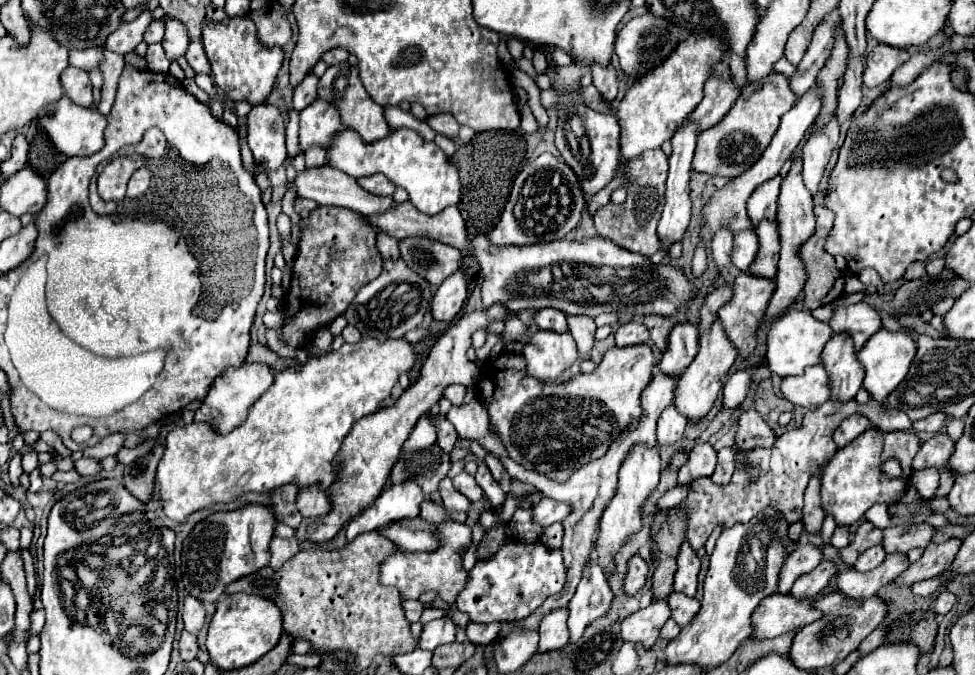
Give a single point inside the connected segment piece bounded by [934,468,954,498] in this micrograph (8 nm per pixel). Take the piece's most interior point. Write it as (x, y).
(947, 479)

